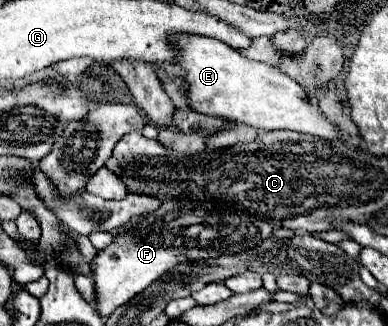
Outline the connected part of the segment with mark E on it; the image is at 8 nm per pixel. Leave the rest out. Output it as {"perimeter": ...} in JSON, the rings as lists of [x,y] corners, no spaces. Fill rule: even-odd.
{"perimeter":[[[176,37],[176,49],[180,53],[174,61],[184,69],[192,111],[240,121],[262,131],[290,129],[322,139],[338,139],[338,129],[306,99],[304,89],[276,67],[246,59],[236,49],[210,37]]]}

